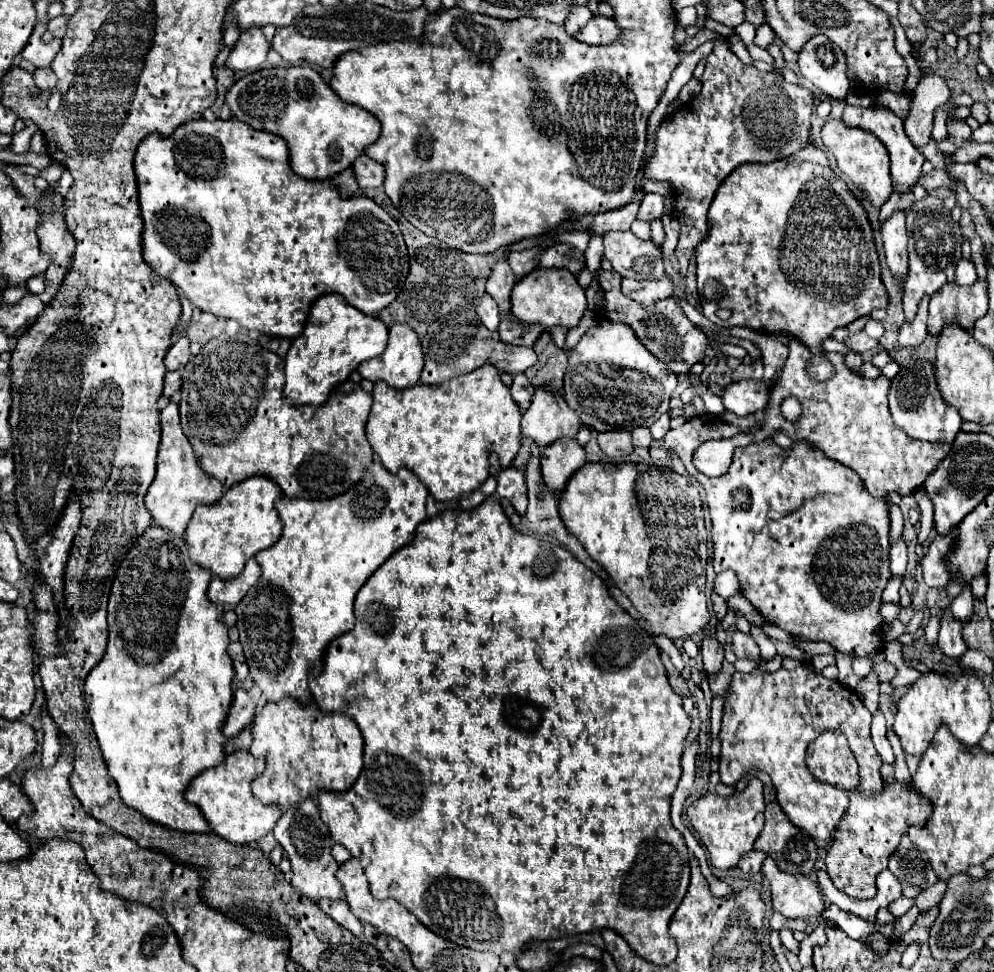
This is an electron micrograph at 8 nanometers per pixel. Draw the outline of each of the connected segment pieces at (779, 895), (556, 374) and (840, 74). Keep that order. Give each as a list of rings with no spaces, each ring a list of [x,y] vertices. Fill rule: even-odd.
[[[768,855],[762,865],[762,875],[770,881],[772,905],[776,913],[790,919],[818,919],[824,911],[824,897],[818,881],[810,875],[788,875],[776,867],[776,861]]]
[[[542,331],[538,341],[534,343],[534,351],[538,353],[538,361],[526,371],[530,383],[534,387],[548,385],[550,391],[562,391],[562,377],[568,367],[568,353],[552,343],[552,335]]]
[[[814,35],[798,53],[800,75],[812,81],[832,99],[844,99],[850,89],[846,75],[846,57],[826,35]]]

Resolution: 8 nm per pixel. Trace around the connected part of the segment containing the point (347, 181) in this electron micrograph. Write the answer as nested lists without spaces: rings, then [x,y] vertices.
[[[350,167],[346,171],[342,171],[340,175],[336,175],[334,183],[336,183],[342,197],[352,197],[352,195],[356,195],[360,191],[360,187],[356,183],[356,175],[354,175],[354,171]]]

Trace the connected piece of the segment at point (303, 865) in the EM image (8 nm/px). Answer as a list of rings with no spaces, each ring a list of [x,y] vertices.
[[[304,799],[300,807],[288,807],[288,811],[282,813],[280,821],[274,827],[274,837],[276,841],[284,847],[286,855],[290,855],[292,863],[292,887],[298,889],[302,895],[306,895],[312,901],[318,899],[342,899],[342,885],[336,881],[336,871],[338,863],[332,857],[332,839],[328,835],[328,825],[320,819],[318,805],[312,799]]]

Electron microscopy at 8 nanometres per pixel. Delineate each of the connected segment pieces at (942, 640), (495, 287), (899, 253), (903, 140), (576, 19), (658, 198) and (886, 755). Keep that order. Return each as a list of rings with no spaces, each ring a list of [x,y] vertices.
[[[946,607],[940,617],[938,647],[950,657],[960,657],[966,651],[966,643],[962,639],[962,621],[952,615],[950,607]]]
[[[508,253],[492,267],[492,275],[488,277],[486,291],[494,297],[494,301],[500,307],[500,313],[510,313],[510,291],[514,287],[516,277],[512,275],[512,269],[508,267]]]
[[[898,209],[894,211],[884,223],[882,223],[882,239],[884,239],[884,249],[886,249],[886,261],[890,271],[898,277],[904,279],[908,271],[908,251],[906,251],[906,225],[904,225],[904,211]]]
[[[846,105],[842,119],[844,119],[846,125],[862,127],[862,129],[874,133],[886,145],[886,149],[890,153],[890,175],[892,175],[892,183],[894,183],[896,191],[904,193],[904,191],[908,191],[918,181],[924,157],[910,143],[906,131],[904,131],[904,119],[900,119],[890,107],[886,107],[886,105],[870,105],[870,107],[852,107],[852,105]]]
[[[576,7],[574,13],[570,13],[570,17],[568,17],[570,23],[564,23],[564,27],[566,27],[566,31],[568,31],[570,35],[578,35],[578,31],[582,31],[582,27],[586,27],[586,23],[588,23],[590,17],[592,17],[590,9],[586,9],[586,7]]]
[[[646,193],[642,203],[640,203],[638,219],[652,221],[652,219],[662,217],[662,215],[664,215],[664,195],[660,195],[660,193]]]
[[[880,709],[872,717],[872,741],[874,741],[874,747],[880,753],[882,761],[884,763],[894,763],[894,753],[892,753],[892,747],[886,739],[886,719],[884,719]]]

